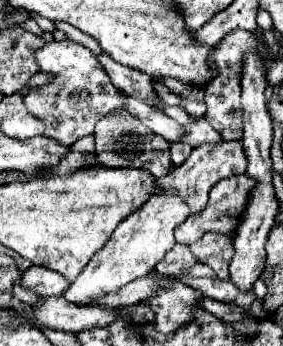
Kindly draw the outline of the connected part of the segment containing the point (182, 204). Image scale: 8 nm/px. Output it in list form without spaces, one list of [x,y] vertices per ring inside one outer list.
[[[241,140],[235,142],[219,142],[219,144],[203,144],[193,148],[191,156],[177,166],[173,172],[169,172],[165,178],[157,180],[157,184],[163,188],[163,192],[151,196],[151,200],[145,204],[145,208],[131,214],[127,220],[123,220],[107,246],[97,252],[91,262],[85,266],[81,276],[65,290],[63,298],[67,302],[85,306],[97,300],[103,294],[115,292],[121,286],[129,284],[135,278],[141,278],[155,270],[155,266],[165,258],[165,254],[175,246],[173,230],[191,214],[197,214],[201,208],[205,208],[205,202],[209,198],[211,188],[229,176],[243,174],[247,168],[247,160],[243,154]]]

